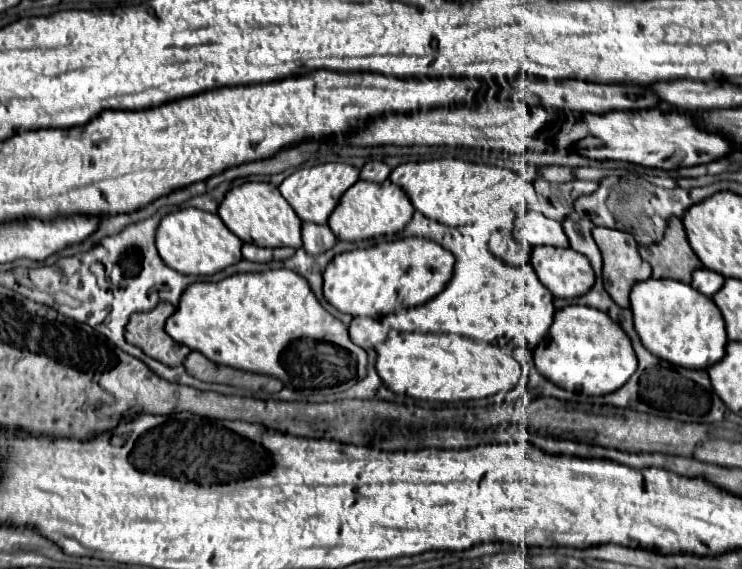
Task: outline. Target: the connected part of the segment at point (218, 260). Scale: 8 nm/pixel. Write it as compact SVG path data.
M183 208L167 214L157 228L157 250L163 262L181 272L181 274L215 274L231 264L237 264L241 256L243 242L223 224L217 214L199 210L199 208Z

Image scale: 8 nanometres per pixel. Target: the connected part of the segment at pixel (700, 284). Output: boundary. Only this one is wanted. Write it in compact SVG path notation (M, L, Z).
M699 268L693 272L693 282L691 286L695 290L699 290L701 294L705 296L713 296L721 286L725 284L725 278L713 270L707 270L707 268Z

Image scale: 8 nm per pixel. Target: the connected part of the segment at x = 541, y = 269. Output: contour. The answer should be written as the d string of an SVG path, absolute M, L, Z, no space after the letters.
M537 246L531 252L531 264L541 284L557 298L583 296L595 282L589 260L571 248Z

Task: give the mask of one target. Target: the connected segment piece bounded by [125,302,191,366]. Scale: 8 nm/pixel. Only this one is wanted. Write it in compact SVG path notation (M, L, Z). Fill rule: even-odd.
M169 302L159 304L149 312L131 314L125 326L125 340L137 348L141 348L147 356L167 364L181 366L191 352L187 346L177 344L165 332L165 320L175 312L175 306Z

